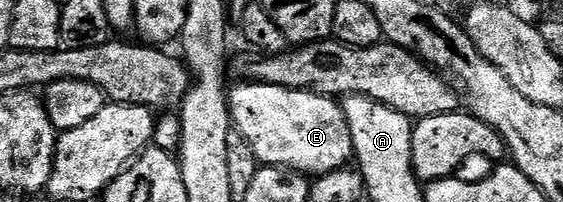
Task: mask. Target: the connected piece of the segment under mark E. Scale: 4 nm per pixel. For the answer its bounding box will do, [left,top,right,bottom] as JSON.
[229,82,355,178]

